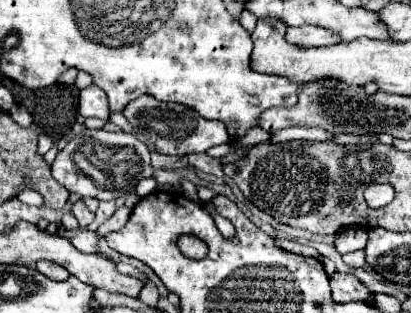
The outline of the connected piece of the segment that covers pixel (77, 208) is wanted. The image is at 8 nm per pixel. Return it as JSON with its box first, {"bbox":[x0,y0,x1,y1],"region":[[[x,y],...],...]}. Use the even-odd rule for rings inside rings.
{"bbox":[71,199,93,227],"region":[[[81,199],[73,203],[71,213],[77,217],[77,221],[79,221],[79,225],[81,225],[81,227],[85,227],[85,225],[89,225],[89,223],[93,221],[93,213],[83,205],[83,201],[81,201]]]}

